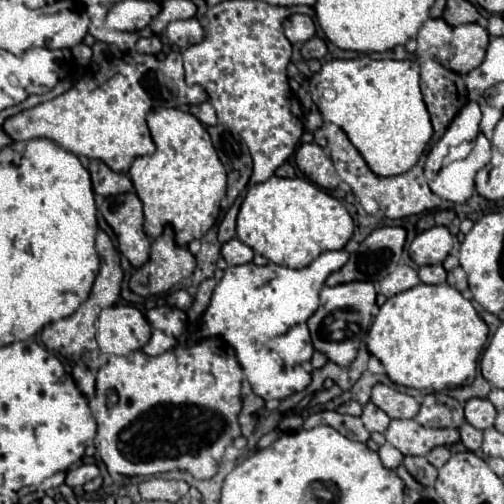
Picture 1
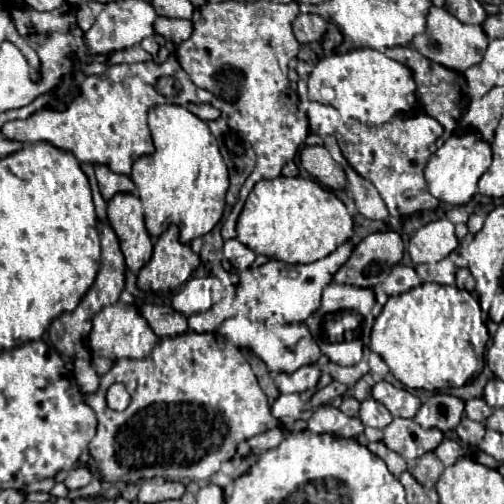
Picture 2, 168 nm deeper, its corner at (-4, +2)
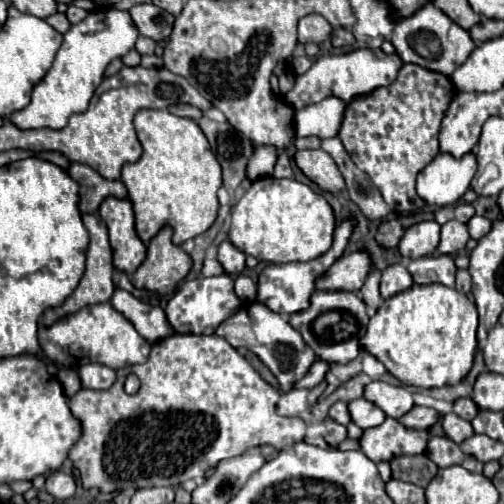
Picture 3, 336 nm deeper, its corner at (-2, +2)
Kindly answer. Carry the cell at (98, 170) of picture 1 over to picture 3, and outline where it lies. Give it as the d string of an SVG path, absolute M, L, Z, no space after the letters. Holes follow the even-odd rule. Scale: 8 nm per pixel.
M70 163L70 167L66 169L66 173L78 183L80 191L80 211L82 213L96 213L100 203L106 197L118 197L118 199L126 199L126 187L122 181L108 181L104 177L100 177L92 167L82 165L82 163Z

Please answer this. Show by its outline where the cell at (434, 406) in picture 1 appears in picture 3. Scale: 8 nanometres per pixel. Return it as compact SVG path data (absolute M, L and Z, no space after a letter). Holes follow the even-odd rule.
M412 407L406 415L402 415L398 421L408 429L430 429L438 421L440 413L430 407Z

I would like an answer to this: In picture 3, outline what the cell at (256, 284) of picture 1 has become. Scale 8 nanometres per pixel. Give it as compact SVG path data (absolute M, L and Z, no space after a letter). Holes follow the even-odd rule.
M348 215L348 219L344 219L342 223L336 225L334 229L334 239L332 239L332 247L320 255L318 259L312 259L312 261L304 261L304 263L286 263L286 265L268 265L262 273L260 273L260 279L258 279L258 297L256 301L264 303L268 309L272 309L274 313L280 313L280 315L292 315L296 311L302 311L310 305L310 295L314 291L314 281L344 253L348 241L350 241L350 235L352 235L352 229L356 225L356 219L352 215Z

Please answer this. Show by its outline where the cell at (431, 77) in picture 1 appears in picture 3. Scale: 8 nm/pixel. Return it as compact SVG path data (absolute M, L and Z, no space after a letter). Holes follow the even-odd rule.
M404 65L394 83L348 103L338 137L356 167L380 189L392 211L412 213L426 205L414 189L416 175L438 155L438 129L452 97L454 85L446 75L420 65Z

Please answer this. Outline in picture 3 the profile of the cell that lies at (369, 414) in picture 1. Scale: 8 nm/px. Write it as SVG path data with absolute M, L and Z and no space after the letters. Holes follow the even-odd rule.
M364 397L362 399L354 399L348 403L350 407L350 417L352 421L360 427L360 429L370 429L370 427L378 427L386 415L382 409L378 409L374 403L366 401Z

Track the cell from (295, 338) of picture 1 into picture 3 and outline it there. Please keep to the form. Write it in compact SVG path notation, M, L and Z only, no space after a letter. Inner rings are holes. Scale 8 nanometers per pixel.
M258 301L246 305L244 309L240 309L240 313L224 321L216 329L216 333L226 337L234 347L248 347L252 353L256 353L262 359L262 363L274 373L284 393L290 391L294 383L306 375L306 371L316 359L314 351L304 343L302 335L290 323L282 315L270 311L264 303Z

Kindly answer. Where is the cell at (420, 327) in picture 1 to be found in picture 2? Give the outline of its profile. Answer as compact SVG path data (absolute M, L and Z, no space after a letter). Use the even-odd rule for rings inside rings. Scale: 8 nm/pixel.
M420 283L406 293L388 297L374 321L368 349L386 363L404 387L444 391L478 377L486 341L488 331L480 305L466 291L454 285Z

